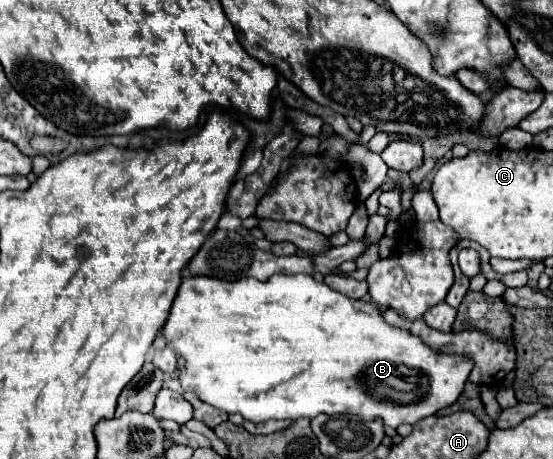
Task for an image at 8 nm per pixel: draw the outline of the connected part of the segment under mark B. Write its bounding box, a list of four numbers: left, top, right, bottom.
[160,274,472,428]

